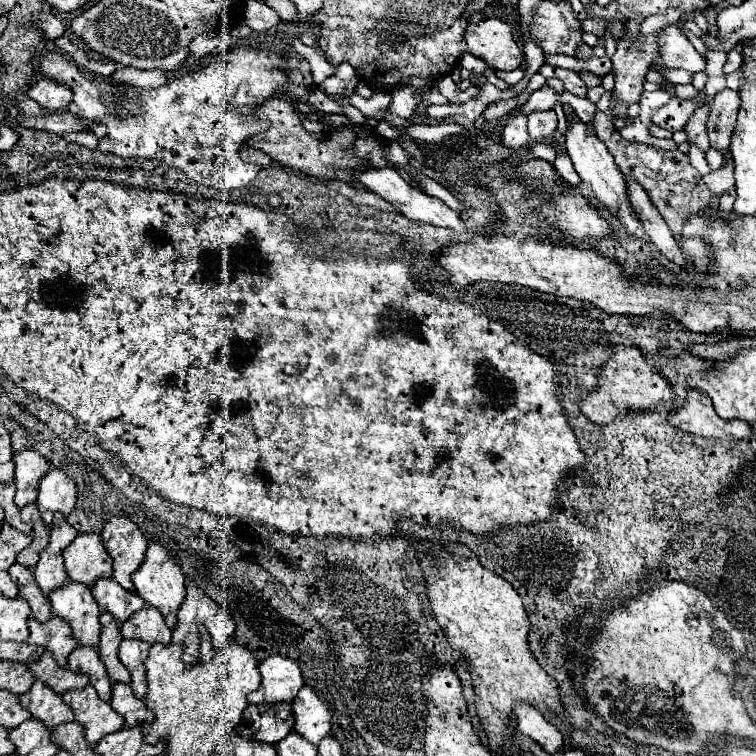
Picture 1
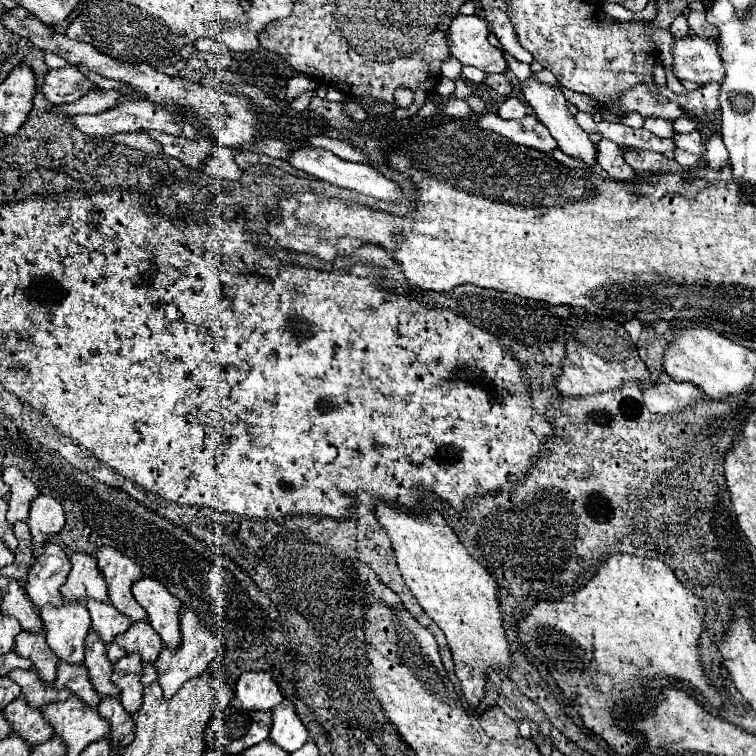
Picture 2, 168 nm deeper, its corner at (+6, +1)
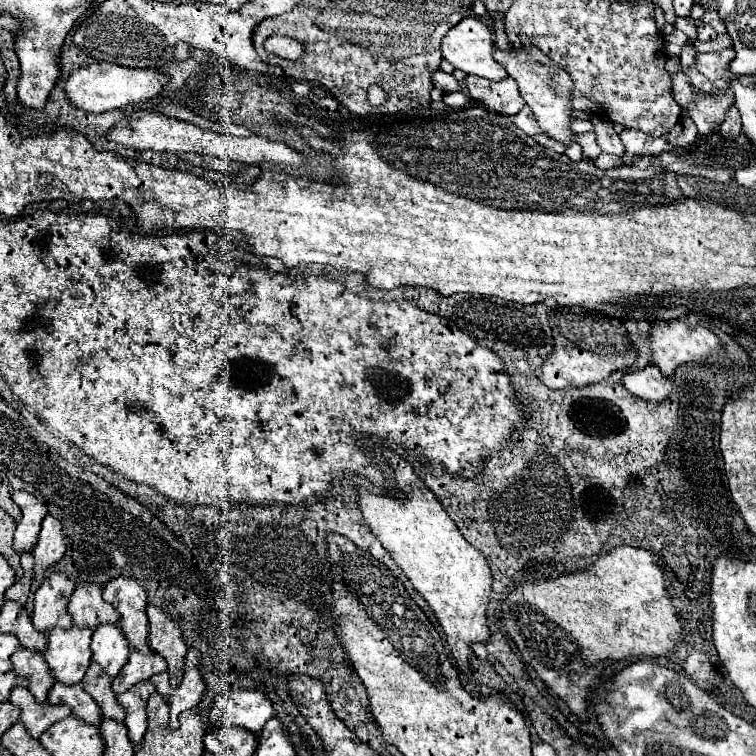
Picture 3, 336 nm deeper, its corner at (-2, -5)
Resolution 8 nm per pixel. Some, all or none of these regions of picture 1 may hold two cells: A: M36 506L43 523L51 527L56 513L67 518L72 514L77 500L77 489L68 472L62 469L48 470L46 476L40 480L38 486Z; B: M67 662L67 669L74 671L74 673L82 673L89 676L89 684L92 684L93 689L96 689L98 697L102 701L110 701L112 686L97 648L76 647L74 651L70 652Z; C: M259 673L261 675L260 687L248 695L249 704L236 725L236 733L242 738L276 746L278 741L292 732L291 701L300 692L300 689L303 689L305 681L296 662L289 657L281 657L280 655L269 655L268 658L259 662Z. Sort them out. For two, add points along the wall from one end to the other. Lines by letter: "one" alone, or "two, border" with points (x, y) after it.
A: one
B: one
C: two, border (290, 703), (269, 704), (249, 704)

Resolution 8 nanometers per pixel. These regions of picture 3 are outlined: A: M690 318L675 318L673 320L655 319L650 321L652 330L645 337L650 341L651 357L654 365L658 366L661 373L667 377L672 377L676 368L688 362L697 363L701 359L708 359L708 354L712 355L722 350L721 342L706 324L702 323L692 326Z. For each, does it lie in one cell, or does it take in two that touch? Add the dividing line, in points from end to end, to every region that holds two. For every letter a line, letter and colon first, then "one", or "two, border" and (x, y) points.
A: one

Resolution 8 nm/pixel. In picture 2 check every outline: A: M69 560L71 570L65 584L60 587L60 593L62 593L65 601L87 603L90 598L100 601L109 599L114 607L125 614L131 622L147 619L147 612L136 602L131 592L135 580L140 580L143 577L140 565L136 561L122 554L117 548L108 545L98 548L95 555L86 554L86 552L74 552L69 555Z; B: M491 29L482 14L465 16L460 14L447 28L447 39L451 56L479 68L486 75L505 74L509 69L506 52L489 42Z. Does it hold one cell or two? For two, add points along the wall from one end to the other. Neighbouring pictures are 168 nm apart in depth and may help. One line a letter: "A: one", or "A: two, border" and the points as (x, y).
A: two, border (95, 555), (97, 567), (106, 582), (108, 598)
B: one

